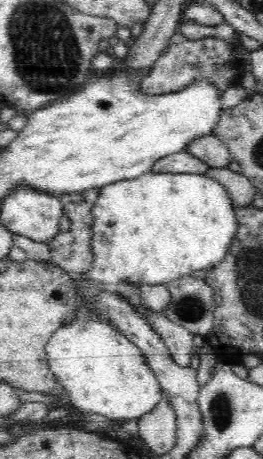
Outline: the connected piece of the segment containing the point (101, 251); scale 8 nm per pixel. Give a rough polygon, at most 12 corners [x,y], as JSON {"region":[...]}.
{"region":[[207,174],[103,185],[89,271],[159,285],[225,256],[239,224]]}

